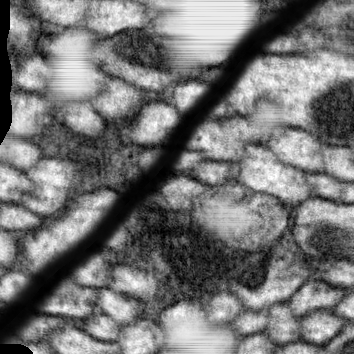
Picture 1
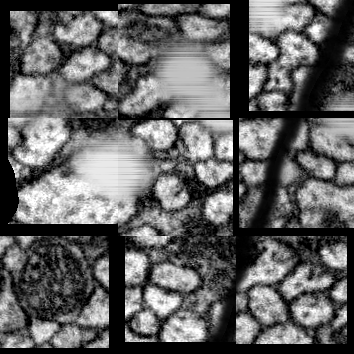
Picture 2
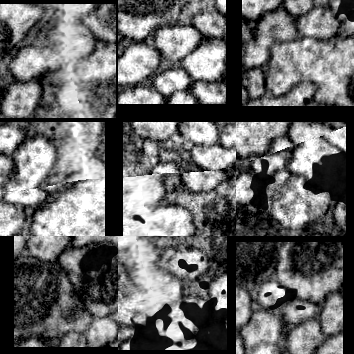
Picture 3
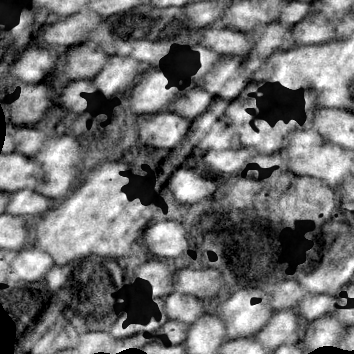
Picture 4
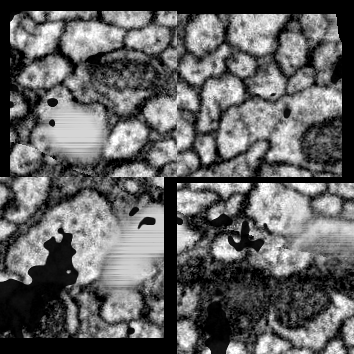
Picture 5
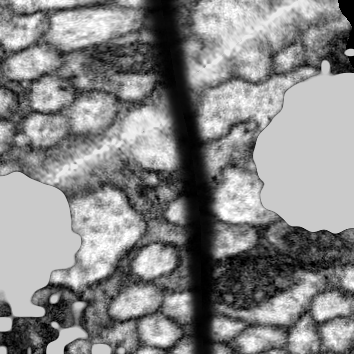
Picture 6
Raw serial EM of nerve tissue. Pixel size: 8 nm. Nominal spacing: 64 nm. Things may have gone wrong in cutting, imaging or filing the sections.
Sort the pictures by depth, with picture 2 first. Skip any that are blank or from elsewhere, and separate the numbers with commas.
2, 1, 4, 3, 5, 6

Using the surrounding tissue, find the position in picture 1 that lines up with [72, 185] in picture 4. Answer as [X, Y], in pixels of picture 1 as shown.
[67, 207]

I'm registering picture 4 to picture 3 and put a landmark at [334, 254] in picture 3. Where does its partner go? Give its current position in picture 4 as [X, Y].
[351, 245]

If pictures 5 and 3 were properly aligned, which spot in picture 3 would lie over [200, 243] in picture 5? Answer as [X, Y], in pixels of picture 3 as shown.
[235, 183]

